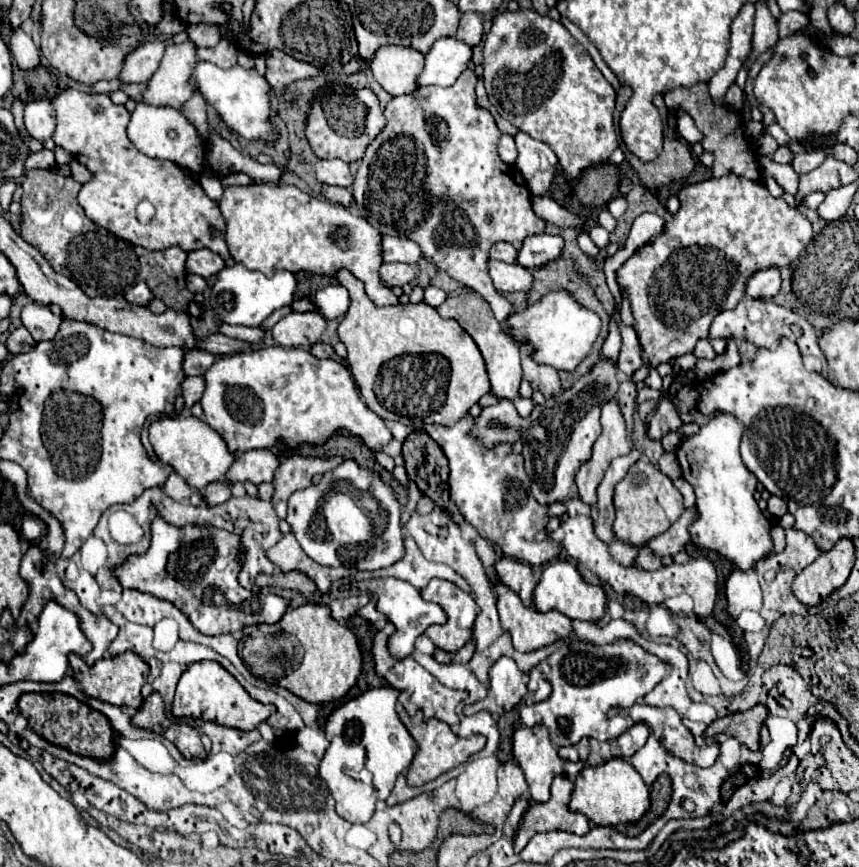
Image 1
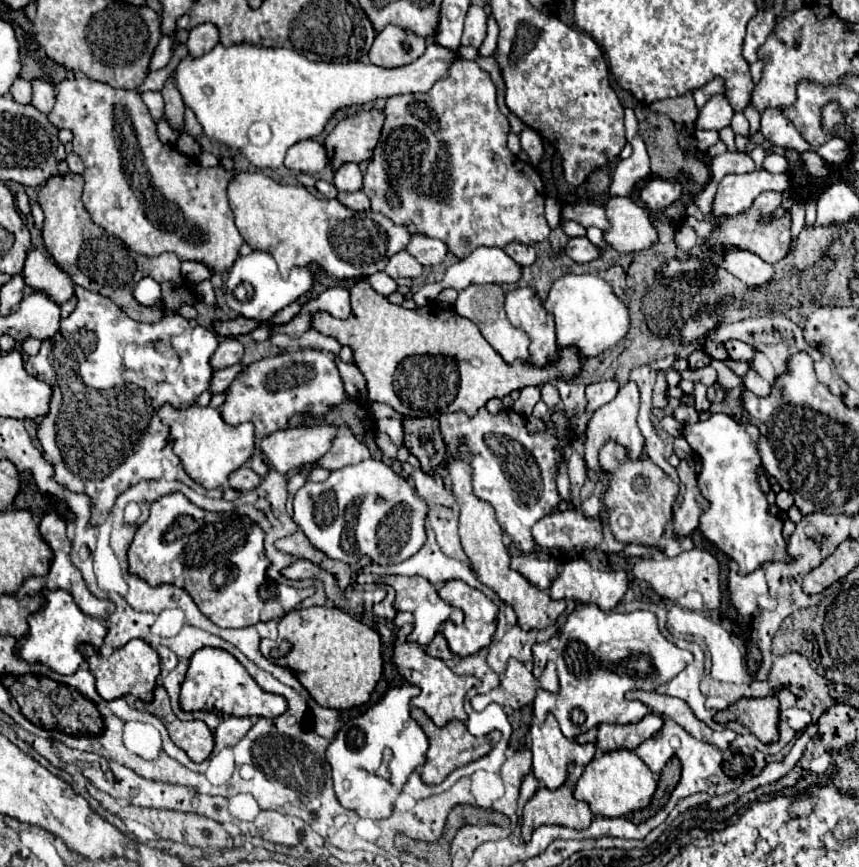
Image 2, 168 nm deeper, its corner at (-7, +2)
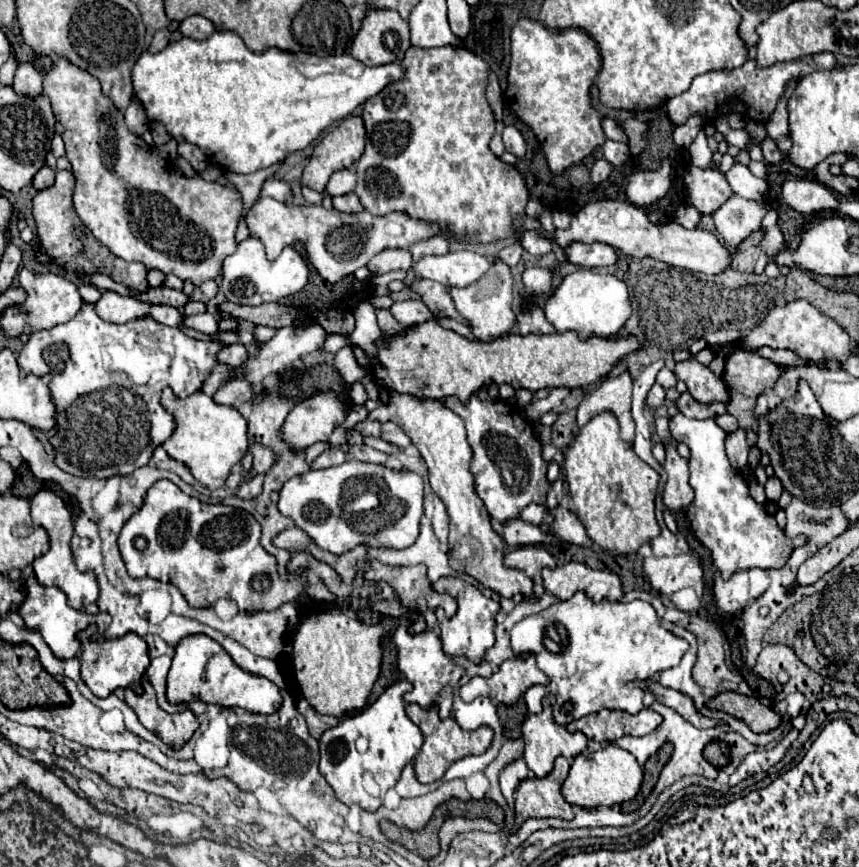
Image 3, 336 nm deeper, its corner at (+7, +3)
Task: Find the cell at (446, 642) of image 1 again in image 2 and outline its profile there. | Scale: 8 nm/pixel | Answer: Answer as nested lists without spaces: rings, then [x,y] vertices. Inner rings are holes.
[[[447,581],[447,583],[439,589],[439,597],[441,597],[443,601],[447,601],[449,605],[461,607],[463,613],[465,613],[463,625],[459,625],[459,627],[457,627],[457,625],[447,625],[447,627],[443,629],[443,635],[445,635],[445,639],[447,639],[447,643],[449,643],[449,649],[451,649],[455,655],[459,655],[459,657],[469,657],[469,655],[477,653],[479,649],[483,649],[483,647],[487,647],[487,645],[491,643],[493,633],[495,633],[495,629],[497,629],[497,613],[499,613],[499,607],[497,607],[487,595],[483,595],[481,591],[469,587],[469,585],[463,583],[463,581]]]

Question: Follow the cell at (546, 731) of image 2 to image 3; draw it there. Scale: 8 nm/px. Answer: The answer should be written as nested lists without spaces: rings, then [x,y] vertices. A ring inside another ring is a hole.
[[[545,708],[541,714],[531,714],[525,722],[523,722],[523,740],[525,740],[525,752],[523,752],[523,760],[527,764],[527,768],[537,776],[537,778],[545,778],[551,770],[553,770],[553,762],[557,756],[565,756],[567,760],[573,760],[575,756],[579,756],[585,746],[587,746],[587,738],[583,732],[575,732],[569,734],[563,726],[559,726],[553,716],[551,716],[551,708]]]

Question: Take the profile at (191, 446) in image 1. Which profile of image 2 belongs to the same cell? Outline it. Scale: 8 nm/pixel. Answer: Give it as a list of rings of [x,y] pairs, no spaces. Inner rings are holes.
[[[169,403],[163,405],[159,417],[165,425],[171,427],[173,451],[181,459],[185,471],[193,481],[203,485],[205,489],[223,487],[233,471],[237,471],[247,459],[251,459],[255,451],[255,435],[251,423],[229,425],[223,421],[221,411],[213,407],[187,407],[175,409]]]

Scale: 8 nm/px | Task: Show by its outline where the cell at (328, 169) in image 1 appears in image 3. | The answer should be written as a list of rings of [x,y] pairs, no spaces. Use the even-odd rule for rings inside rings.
[[[349,168],[337,170],[337,172],[333,172],[333,174],[331,174],[331,178],[329,178],[329,184],[327,184],[327,194],[329,194],[329,196],[349,194],[349,192],[353,192],[355,182],[357,182],[355,172],[351,172]]]

